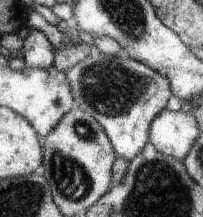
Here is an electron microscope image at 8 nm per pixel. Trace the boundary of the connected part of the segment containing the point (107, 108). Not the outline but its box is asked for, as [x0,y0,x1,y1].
[67,47,172,162]

